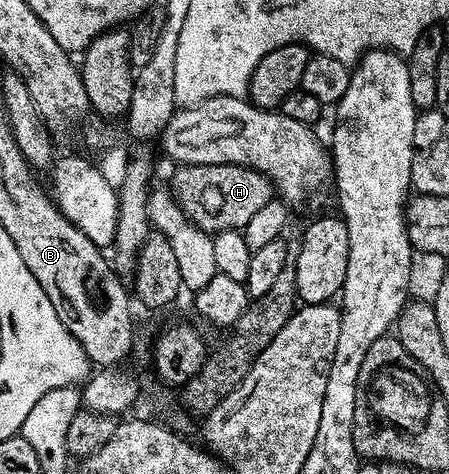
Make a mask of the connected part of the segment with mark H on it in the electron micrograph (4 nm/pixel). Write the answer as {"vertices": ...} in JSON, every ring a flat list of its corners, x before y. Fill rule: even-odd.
{"vertices":[[182,164,176,170,171,185,172,196,190,222,210,234,227,228,244,229,251,217,275,196,270,180,254,168,238,164]]}

